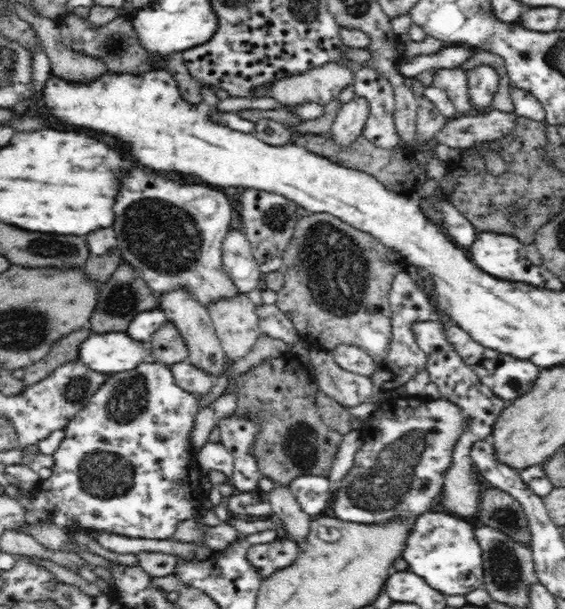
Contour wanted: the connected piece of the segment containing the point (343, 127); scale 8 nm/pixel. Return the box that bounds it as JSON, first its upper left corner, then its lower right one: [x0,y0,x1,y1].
[329,96,368,147]

